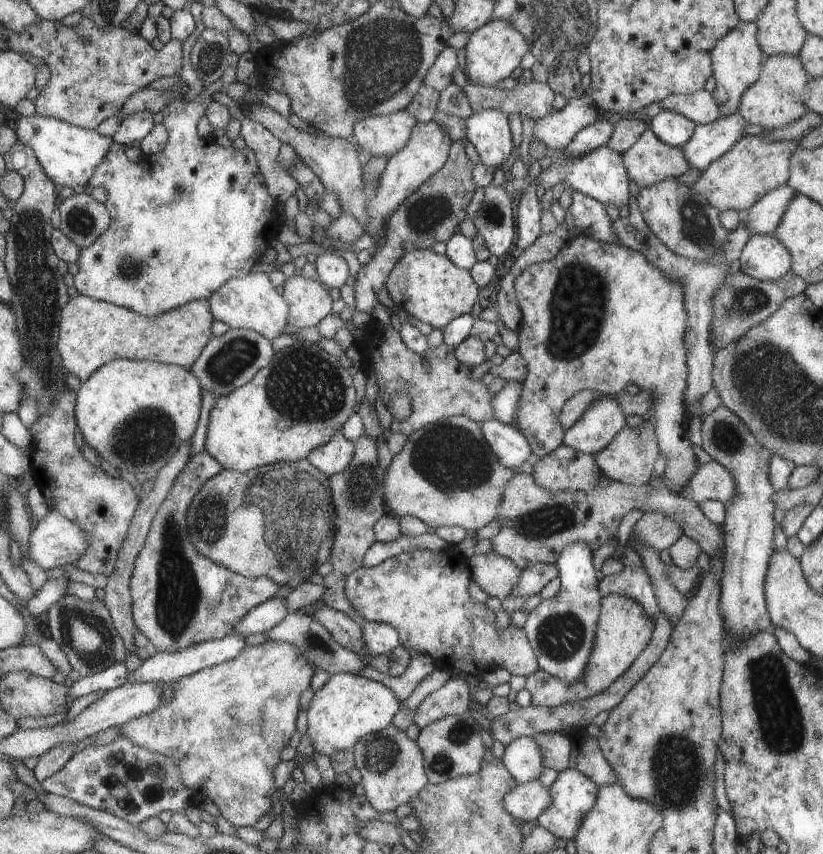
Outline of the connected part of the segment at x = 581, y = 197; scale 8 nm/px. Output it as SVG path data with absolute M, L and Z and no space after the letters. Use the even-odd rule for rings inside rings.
M574 191L572 198L573 201L569 208L570 212L572 212L576 227L581 228L585 235L590 235L593 239L598 239L599 241L607 243L620 243L621 245L624 245L617 237L614 225L606 212L605 206L599 200L578 191Z

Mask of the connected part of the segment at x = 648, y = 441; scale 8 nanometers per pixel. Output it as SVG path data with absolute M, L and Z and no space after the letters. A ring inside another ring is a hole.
M644 418L638 427L625 425L625 428L613 438L613 441L594 457L602 474L607 475L612 481L644 486L651 478L654 462L659 456L660 446L655 433L655 426L652 421Z

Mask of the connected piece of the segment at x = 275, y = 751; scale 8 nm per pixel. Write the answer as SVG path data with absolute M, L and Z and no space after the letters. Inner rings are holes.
M268 639L259 645L248 645L233 659L225 660L220 664L203 668L191 675L179 678L173 684L174 698L168 702L163 700L151 713L129 720L122 728L125 730L123 736L128 737L134 744L143 746L151 751L156 751L169 756L177 764L181 772L185 787L191 790L191 804L201 806L206 798L210 798L219 808L221 815L237 826L253 826L260 818L266 818L270 809L274 807L274 774L278 774L278 766L282 766L282 748L288 744L290 736L296 730L296 714L300 708L300 696L304 690L308 690L317 670L314 666L304 660L299 648L286 641L275 641Z

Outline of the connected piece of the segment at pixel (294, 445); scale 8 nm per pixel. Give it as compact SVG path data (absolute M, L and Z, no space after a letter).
M303 342L301 345L296 344L294 346L283 348L279 352L274 353L269 365L261 368L253 376L251 381L248 381L236 390L233 390L216 400L216 404L210 411L205 451L217 459L223 469L232 469L243 473L264 465L273 465L280 461L300 461L303 458L307 458L314 449L332 441L333 436L340 432L341 426L349 420L348 416L355 411L354 404L356 404L356 390L354 390L354 386L352 386L352 376L350 376L348 369L344 369L339 365L337 359L338 358L336 357L328 355L327 352L316 344L310 344L309 342Z

